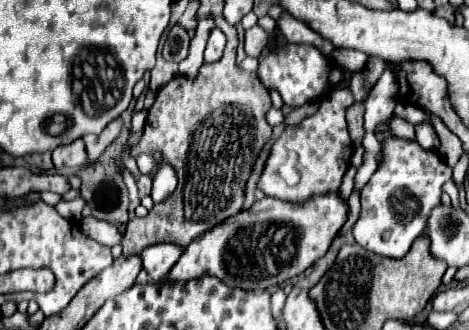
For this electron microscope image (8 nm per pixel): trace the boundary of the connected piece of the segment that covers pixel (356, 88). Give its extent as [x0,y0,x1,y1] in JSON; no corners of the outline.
[348,70,366,102]

